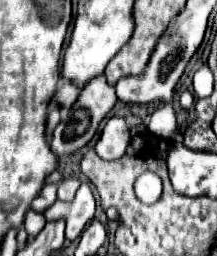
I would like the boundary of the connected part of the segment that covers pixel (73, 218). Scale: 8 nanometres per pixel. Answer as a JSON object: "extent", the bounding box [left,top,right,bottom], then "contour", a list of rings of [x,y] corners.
{"extent":[44,183,94,240],"contour":[[[81,183],[74,202],[64,204],[60,200],[56,200],[50,208],[46,208],[44,212],[46,220],[58,220],[64,218],[66,220],[65,237],[68,240],[76,240],[82,230],[86,228],[86,224],[90,222],[90,218],[94,216],[94,196],[88,183]]]}

